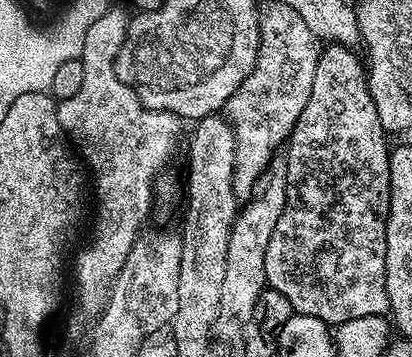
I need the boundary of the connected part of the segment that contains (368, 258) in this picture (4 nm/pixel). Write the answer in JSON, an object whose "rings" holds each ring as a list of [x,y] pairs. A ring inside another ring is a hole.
{"rings":[[[330,43],[323,48],[320,59],[316,63],[316,76],[312,78],[312,95],[308,95],[308,103],[304,106],[304,111],[300,111],[300,119],[296,119],[296,127],[290,132],[289,138],[284,146],[284,156],[286,158],[286,206],[280,215],[280,219],[276,222],[276,227],[272,230],[272,237],[268,239],[268,249],[264,251],[264,275],[266,276],[266,284],[269,288],[280,291],[280,295],[284,295],[284,299],[288,299],[291,310],[295,313],[303,313],[304,315],[312,315],[312,319],[320,319],[326,325],[337,327],[348,323],[348,319],[360,319],[364,315],[382,315],[389,310],[388,291],[386,290],[386,216],[390,214],[390,155],[391,146],[386,146],[388,134],[382,128],[380,119],[376,115],[376,107],[374,100],[370,95],[370,88],[366,85],[366,69],[363,62],[354,54],[355,50],[348,45],[339,45]]]}

